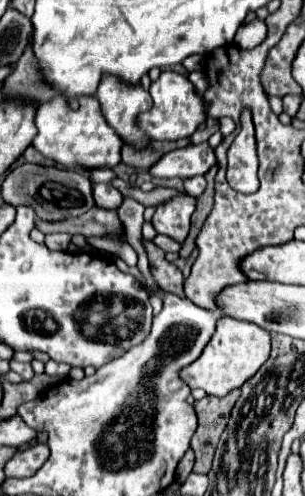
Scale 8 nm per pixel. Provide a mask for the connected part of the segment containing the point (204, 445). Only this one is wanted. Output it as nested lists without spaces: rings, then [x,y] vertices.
[[[233,389],[225,397],[207,395],[195,401],[195,411],[199,419],[199,427],[191,439],[191,449],[195,451],[195,473],[209,473],[219,435],[225,431],[227,421],[231,417],[231,409],[239,395],[241,389]]]

